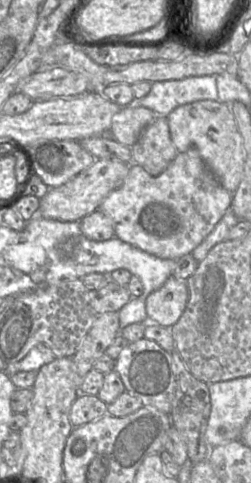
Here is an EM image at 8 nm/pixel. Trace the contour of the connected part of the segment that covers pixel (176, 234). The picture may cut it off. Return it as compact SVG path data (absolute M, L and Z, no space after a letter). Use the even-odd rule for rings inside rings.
M188 149L178 152L169 166L155 176L132 163L122 183L103 199L97 209L113 220L115 237L159 258L176 260L191 253L203 241L231 208L232 199L233 194L220 184L197 150Z

